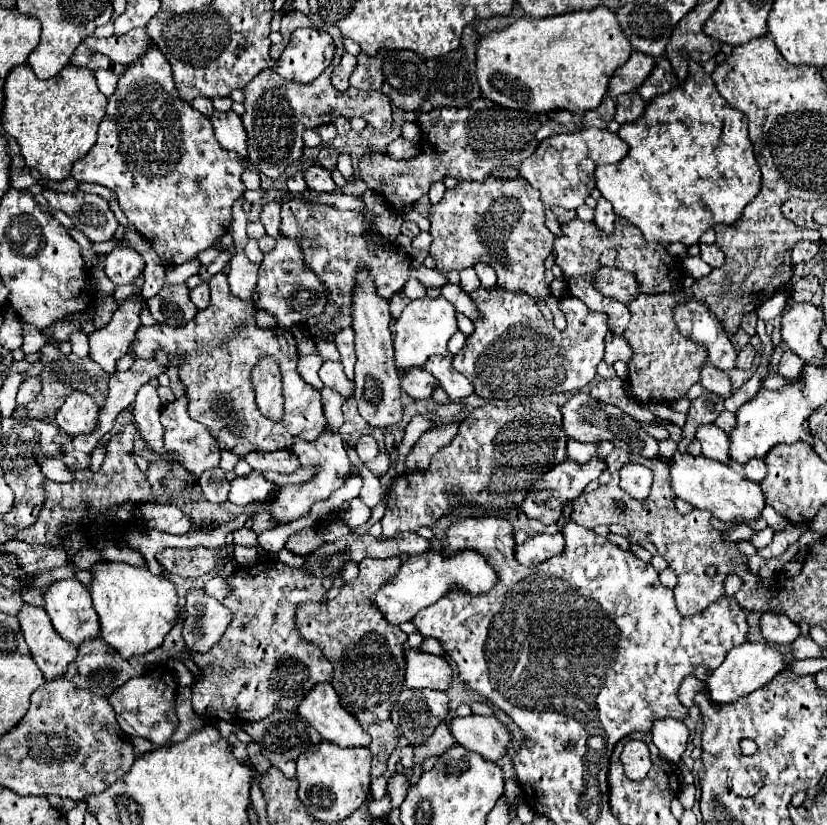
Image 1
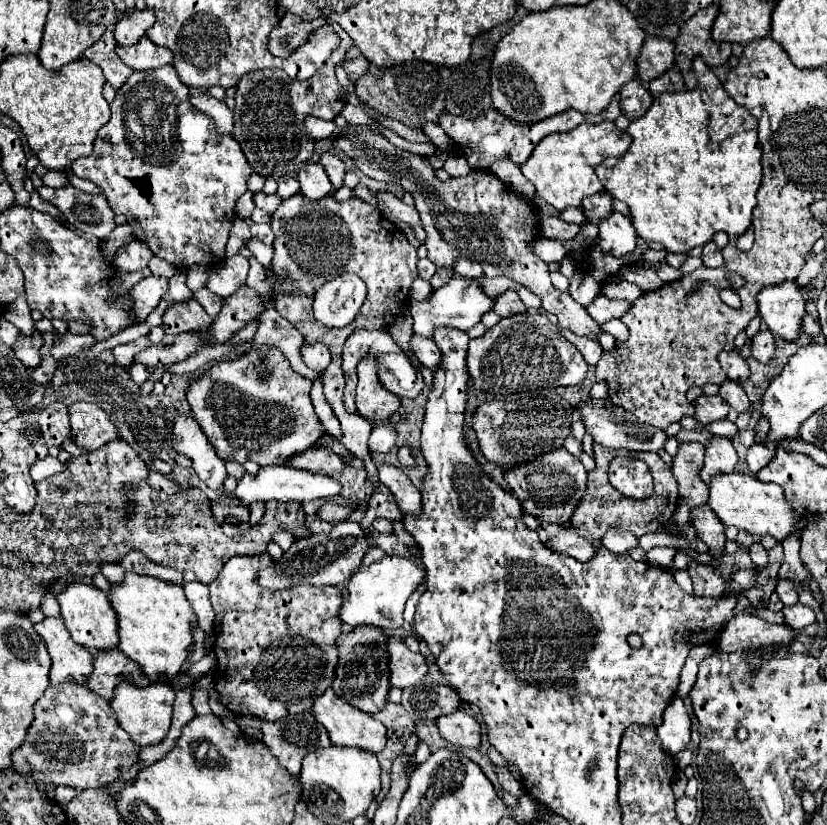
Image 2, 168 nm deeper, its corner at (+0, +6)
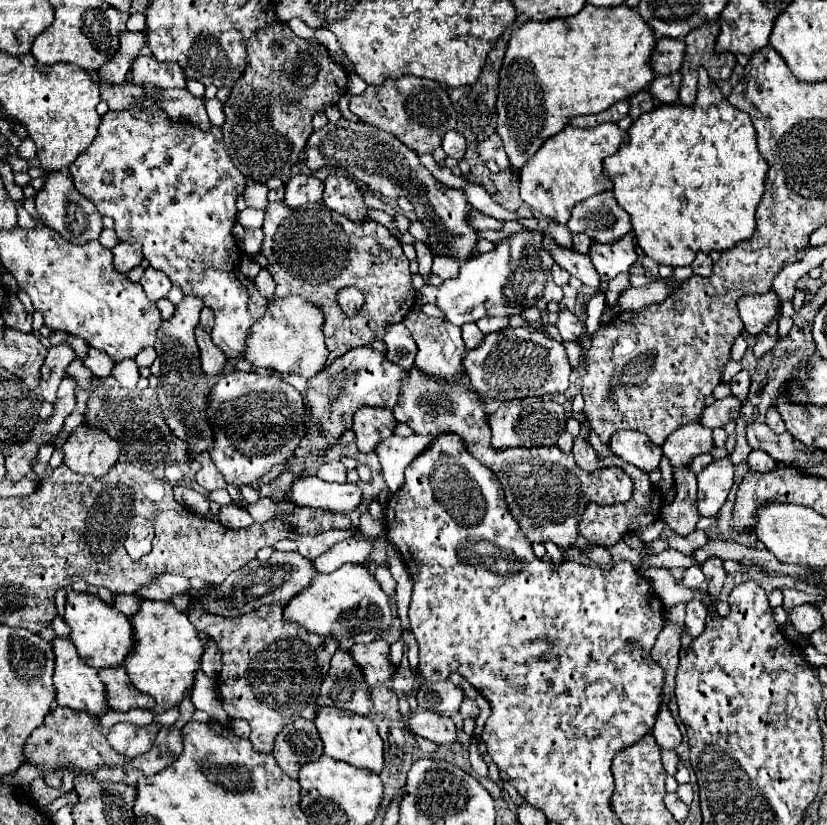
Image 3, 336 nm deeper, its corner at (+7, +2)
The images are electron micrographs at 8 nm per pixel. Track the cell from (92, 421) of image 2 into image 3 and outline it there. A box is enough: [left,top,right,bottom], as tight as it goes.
[62,425,120,477]

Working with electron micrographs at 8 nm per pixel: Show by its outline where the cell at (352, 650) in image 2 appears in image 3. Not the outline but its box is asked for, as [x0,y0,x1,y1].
[318,649,372,715]

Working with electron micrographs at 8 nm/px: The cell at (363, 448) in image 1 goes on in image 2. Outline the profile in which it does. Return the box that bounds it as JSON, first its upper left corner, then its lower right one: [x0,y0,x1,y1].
[369,425,397,453]

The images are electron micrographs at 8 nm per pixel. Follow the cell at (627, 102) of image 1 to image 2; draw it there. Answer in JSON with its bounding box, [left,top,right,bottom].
[621,79,653,101]

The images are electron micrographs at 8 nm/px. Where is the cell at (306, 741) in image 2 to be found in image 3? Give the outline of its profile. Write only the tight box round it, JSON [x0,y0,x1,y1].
[272,719,322,779]

